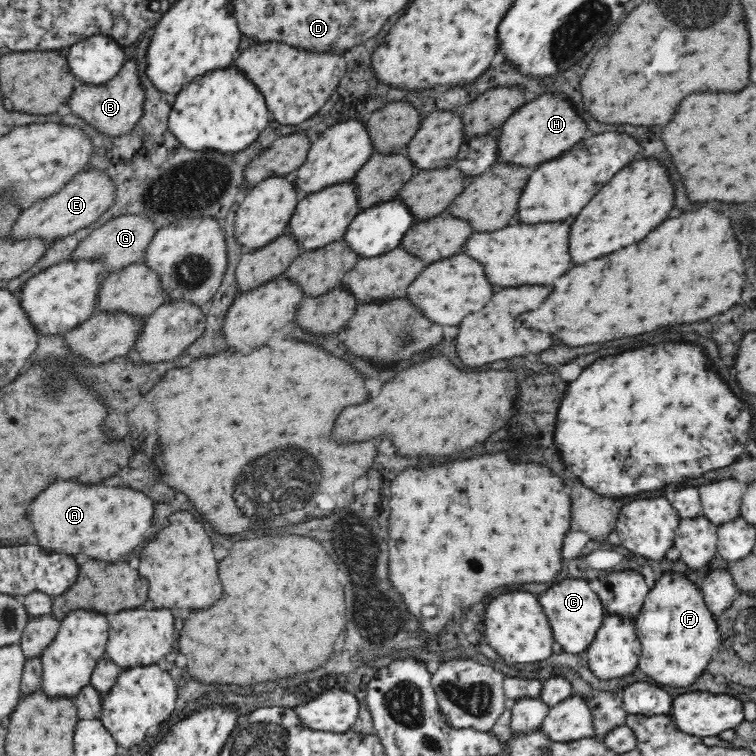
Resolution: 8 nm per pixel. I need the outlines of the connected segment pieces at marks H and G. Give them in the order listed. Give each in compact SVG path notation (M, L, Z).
M544 94L522 105L503 122L499 130L498 162L518 166L536 166L548 162L578 144L586 130L586 122L576 114L572 104L562 94Z
M145 214L118 216L106 222L104 226L90 232L72 253L71 258L73 260L97 258L105 262L108 272L120 270L130 264L142 263L145 260L148 245L158 229L154 221Z

